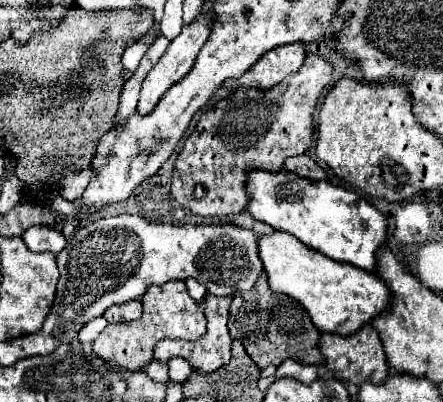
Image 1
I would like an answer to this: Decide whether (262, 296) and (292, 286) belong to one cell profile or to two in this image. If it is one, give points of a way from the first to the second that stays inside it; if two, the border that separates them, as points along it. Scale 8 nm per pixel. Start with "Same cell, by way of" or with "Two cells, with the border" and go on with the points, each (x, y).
Two cells, with the border (263, 272), (266, 272), (269, 288), (273, 289), (276, 293), (283, 293), (298, 301), (300, 305), (304, 306), (312, 321)

